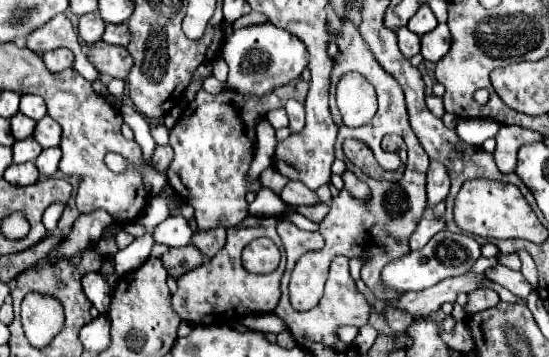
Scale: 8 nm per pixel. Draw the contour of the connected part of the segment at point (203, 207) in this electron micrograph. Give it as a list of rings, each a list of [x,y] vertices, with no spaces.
[[[199,90],[197,98],[183,110],[183,114],[179,116],[177,124],[169,130],[169,144],[175,150],[175,158],[167,168],[167,178],[169,178],[169,186],[187,202],[195,208],[195,220],[199,230],[213,230],[213,228],[231,228],[237,226],[239,222],[243,222],[243,218],[249,214],[247,210],[247,200],[245,194],[249,190],[257,190],[259,182],[247,182],[245,174],[249,170],[249,164],[253,160],[255,154],[255,126],[261,118],[265,118],[265,114],[273,108],[281,108],[283,102],[275,96],[263,96],[263,98],[255,98],[255,96],[243,96],[239,92],[233,90],[223,90],[221,94],[213,96],[207,94],[205,90]]]

